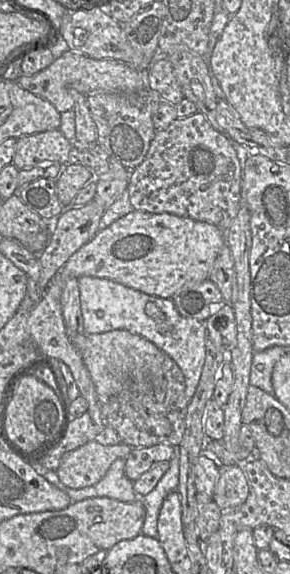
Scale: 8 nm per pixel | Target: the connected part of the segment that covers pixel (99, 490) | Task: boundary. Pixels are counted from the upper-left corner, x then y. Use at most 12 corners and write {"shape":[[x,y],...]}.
{"shape":[[116,459],[95,485],[72,489],[55,471],[41,475],[73,502],[107,497],[131,503],[137,495],[125,474],[125,459]]}

